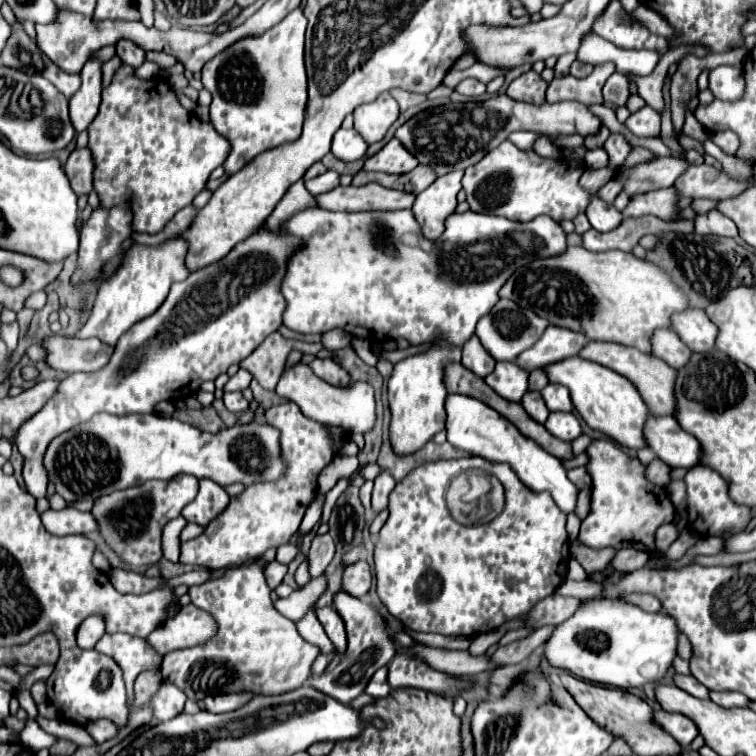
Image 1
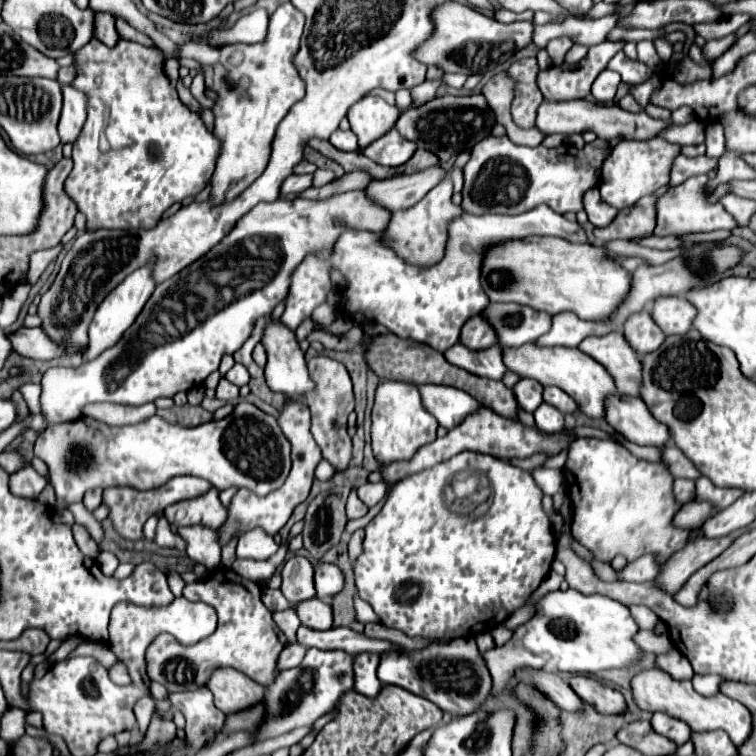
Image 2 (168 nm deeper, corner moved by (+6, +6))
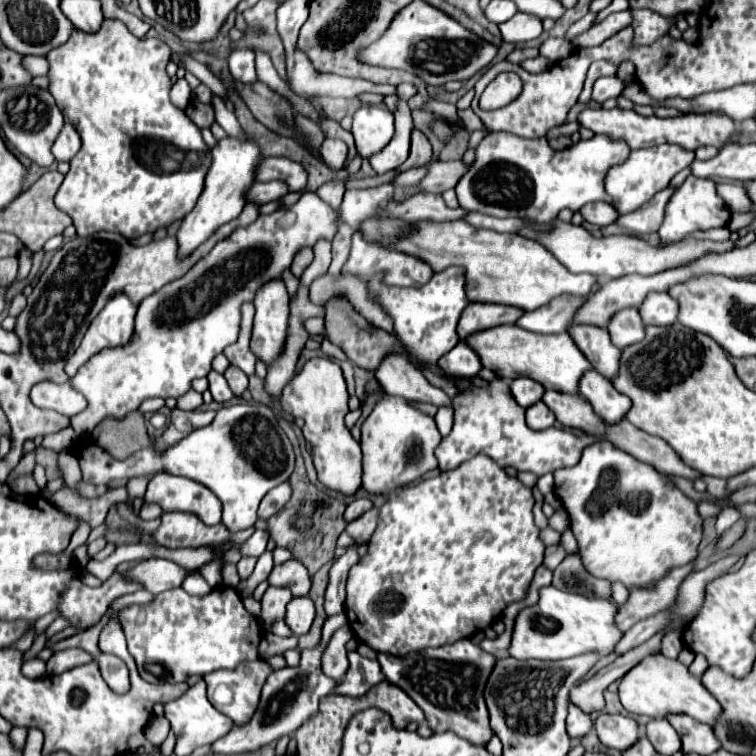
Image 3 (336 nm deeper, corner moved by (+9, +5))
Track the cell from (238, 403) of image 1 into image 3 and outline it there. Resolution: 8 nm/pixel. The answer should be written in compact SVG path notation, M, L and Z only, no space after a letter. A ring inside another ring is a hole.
M211 370L207 374L207 378L209 378L209 390L211 390L215 402L229 402L229 400L235 398L235 394L231 392L231 388L229 388L229 384L227 384L227 380L225 380L223 374Z

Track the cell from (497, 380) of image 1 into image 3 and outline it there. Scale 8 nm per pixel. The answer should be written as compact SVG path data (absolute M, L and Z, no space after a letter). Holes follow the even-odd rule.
M459 340L459 344L451 352L447 352L443 358L439 358L437 364L447 374L457 376L457 378L473 378L483 368L483 364L481 364L479 356L475 354L475 350L463 340Z

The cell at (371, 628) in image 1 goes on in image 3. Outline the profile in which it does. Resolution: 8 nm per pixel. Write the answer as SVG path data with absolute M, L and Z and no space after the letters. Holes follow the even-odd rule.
M341 612L337 616L329 616L323 624L323 632L321 632L321 642L315 648L305 648L301 650L301 660L297 666L285 666L281 670L275 670L267 682L263 684L263 692L261 692L261 702L257 712L253 714L253 718L243 724L243 726L233 726L229 734L225 734L223 738L219 738L217 742L211 744L211 752L213 754L245 754L245 752L255 752L259 748L263 748L265 744L271 744L279 738L291 736L295 734L295 730L299 730L299 726L303 726L303 722L307 722L307 718L311 718L313 714L317 714L319 710L319 700L327 694L335 692L337 680L329 678L323 668L321 668L321 658L323 652L333 636L333 632L341 626L347 624L347 616Z

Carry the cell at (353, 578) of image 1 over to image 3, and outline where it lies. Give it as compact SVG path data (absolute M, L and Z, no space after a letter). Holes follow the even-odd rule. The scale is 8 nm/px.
M287 560L273 568L269 576L269 584L287 586L295 596L307 596L311 592L313 580L309 578L309 572L301 562Z

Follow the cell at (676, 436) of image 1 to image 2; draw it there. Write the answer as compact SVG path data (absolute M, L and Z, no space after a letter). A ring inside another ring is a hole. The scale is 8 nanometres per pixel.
M608 395L604 419L614 431L638 445L664 447L670 439L670 431L666 429L666 425L658 423L650 415L646 403L640 397Z

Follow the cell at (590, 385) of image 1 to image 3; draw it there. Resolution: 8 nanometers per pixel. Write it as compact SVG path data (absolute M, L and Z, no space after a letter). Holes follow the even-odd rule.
M515 324L511 326L499 326L495 330L483 330L471 338L467 338L467 344L475 348L485 368L493 370L501 378L515 380L519 376L527 376L535 382L539 382L545 390L565 392L565 394L579 394L579 378L583 378L585 370L591 370L591 364L579 352L573 338L567 332L561 334L531 334Z

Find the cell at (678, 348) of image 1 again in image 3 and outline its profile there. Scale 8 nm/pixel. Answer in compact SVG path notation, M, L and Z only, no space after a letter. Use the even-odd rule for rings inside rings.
M627 308L627 310L619 310L619 314L611 318L607 330L611 334L611 342L619 350L625 350L627 346L643 340L645 324L641 322L641 314L637 308Z

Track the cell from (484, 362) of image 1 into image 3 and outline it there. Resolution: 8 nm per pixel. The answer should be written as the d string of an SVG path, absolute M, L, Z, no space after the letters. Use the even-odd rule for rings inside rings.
M471 302L459 318L457 334L461 340L465 340L475 332L489 330L493 326L513 324L521 314L523 314L523 310L515 310L513 306Z

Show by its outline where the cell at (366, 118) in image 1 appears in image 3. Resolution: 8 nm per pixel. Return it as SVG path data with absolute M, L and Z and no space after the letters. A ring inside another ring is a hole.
M363 106L353 114L353 136L359 156L369 158L389 144L395 132L395 118L389 110L379 106Z

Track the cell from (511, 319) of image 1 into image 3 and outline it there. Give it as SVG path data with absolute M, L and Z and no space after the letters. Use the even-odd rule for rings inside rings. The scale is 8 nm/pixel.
M561 296L551 300L547 306L525 312L515 324L523 330L535 332L535 334L557 334L563 332L567 322L573 318L575 310L581 306L581 298L571 298L571 296Z

